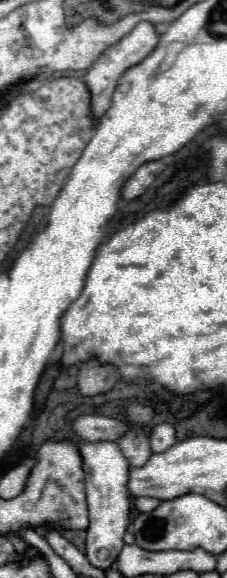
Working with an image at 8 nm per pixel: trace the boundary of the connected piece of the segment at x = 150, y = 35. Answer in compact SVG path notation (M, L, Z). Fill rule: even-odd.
M142 21L142 23L138 23L124 39L120 39L120 41L118 41L116 45L112 45L112 47L108 47L108 49L92 63L92 67L90 67L88 73L84 75L84 83L86 83L86 87L88 87L90 95L92 95L92 99L90 99L90 111L92 111L92 117L94 117L94 119L100 119L100 117L106 113L118 77L120 77L126 69L130 69L132 65L140 63L140 61L156 47L156 43L158 43L156 29L152 27L152 23Z

